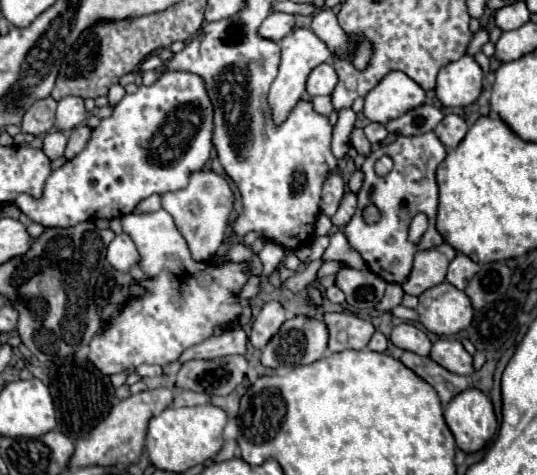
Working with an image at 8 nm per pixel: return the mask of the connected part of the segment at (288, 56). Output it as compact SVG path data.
M310 28L292 30L286 38L280 40L280 48L282 48L280 72L268 92L268 108L270 108L270 116L272 116L274 124L282 124L288 118L288 114L292 112L292 108L302 100L308 74L318 64L324 64L330 60L330 50L324 46L324 42L320 42L320 38L316 38L316 34L312 34Z

